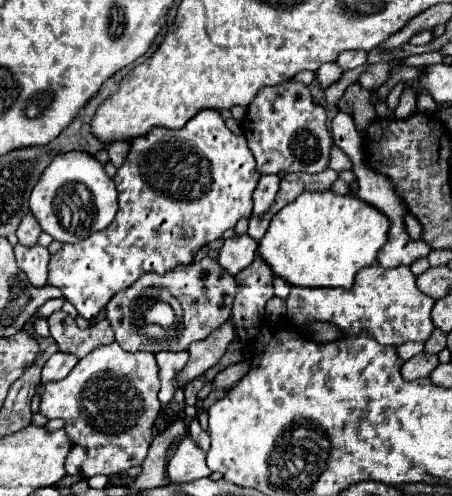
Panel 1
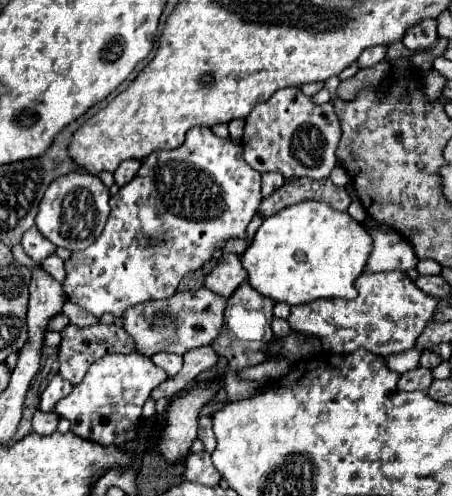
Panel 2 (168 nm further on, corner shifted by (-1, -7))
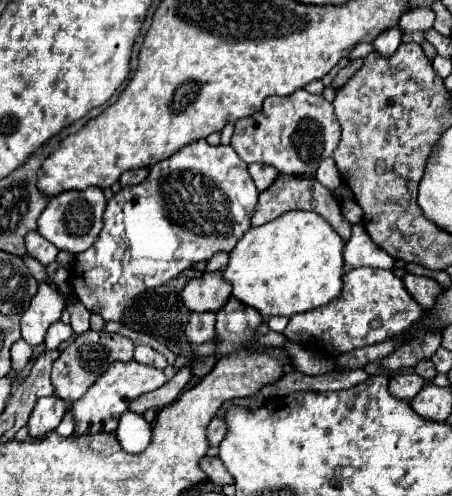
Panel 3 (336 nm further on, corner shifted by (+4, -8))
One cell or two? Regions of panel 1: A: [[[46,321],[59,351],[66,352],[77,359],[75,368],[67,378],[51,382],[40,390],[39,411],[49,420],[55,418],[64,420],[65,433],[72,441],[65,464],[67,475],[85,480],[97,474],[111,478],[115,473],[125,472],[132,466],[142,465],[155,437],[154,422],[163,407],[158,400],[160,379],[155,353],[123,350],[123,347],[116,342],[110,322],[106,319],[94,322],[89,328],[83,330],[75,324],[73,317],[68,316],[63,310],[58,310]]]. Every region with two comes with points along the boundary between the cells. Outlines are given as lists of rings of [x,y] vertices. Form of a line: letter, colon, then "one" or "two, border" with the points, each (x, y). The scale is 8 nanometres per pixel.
A: two, border (115, 342), (98, 345), (77, 361)

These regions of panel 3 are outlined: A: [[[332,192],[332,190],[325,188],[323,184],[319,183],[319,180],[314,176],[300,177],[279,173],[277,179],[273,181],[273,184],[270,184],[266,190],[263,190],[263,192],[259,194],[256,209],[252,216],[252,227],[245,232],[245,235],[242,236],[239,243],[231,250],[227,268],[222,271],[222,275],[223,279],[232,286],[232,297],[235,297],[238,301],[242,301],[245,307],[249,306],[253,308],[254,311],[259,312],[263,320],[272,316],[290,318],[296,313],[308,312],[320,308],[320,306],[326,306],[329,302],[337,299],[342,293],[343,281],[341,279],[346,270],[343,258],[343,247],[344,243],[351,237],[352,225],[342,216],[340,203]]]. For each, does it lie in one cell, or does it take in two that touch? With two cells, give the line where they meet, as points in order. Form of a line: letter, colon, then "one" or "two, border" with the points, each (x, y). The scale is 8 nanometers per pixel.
A: two, border (252, 226), (270, 221), (286, 211), (311, 210), (318, 213), (326, 221), (343, 243)

